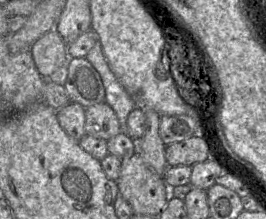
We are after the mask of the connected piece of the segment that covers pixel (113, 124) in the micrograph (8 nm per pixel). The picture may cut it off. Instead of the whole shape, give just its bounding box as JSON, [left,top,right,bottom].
[85,102,121,141]

